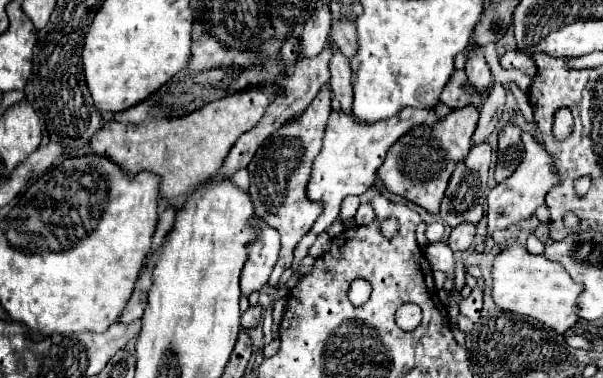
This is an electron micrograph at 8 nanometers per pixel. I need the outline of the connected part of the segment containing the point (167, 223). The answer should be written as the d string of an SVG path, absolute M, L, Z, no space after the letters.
M167 205L165 207L165 211L159 215L159 227L157 227L157 231L155 231L155 237L153 237L153 247L151 247L151 251L149 251L149 255L163 243L163 237L165 237L165 233L169 231L169 227L171 227L171 223L175 221L175 213L177 213L177 209L173 207L173 205Z

